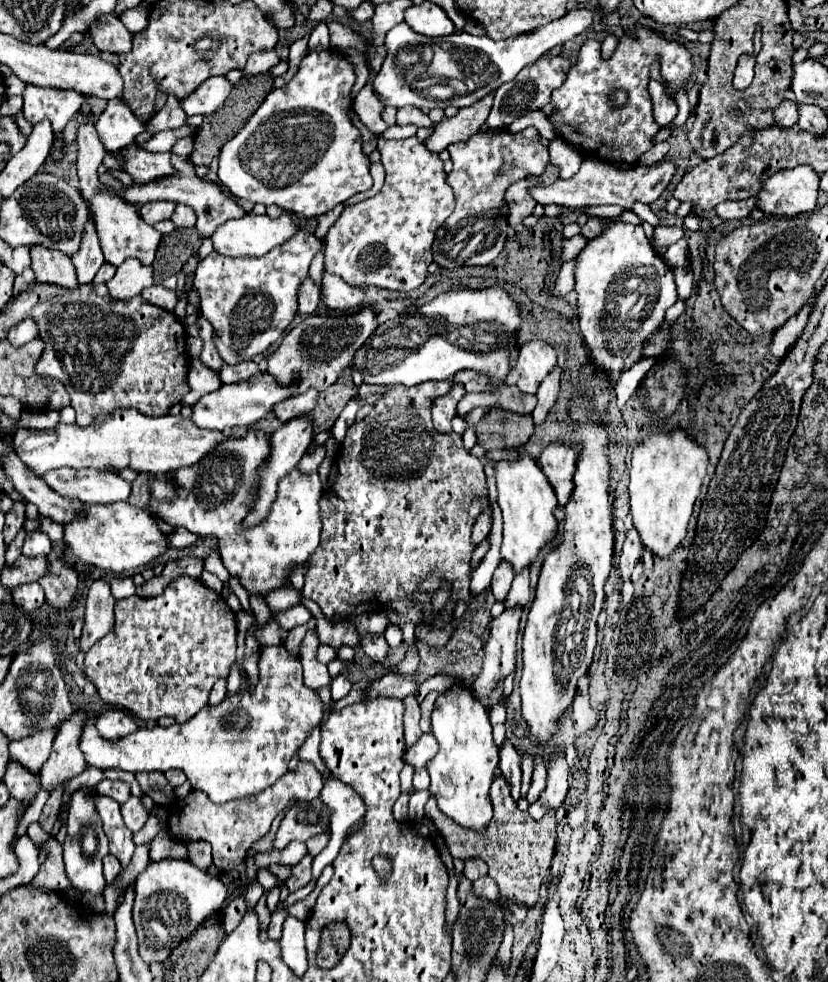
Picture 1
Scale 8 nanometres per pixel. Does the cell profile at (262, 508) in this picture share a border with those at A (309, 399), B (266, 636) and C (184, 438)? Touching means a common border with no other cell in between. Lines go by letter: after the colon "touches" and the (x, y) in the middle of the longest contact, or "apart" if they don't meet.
A: touches (298, 416)
B: apart
C: apart

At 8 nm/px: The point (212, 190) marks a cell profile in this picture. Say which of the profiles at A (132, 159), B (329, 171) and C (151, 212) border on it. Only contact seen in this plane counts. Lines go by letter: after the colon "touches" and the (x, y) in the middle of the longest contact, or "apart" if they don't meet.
A: touches (162, 178)
B: touches (227, 191)
C: touches (158, 200)

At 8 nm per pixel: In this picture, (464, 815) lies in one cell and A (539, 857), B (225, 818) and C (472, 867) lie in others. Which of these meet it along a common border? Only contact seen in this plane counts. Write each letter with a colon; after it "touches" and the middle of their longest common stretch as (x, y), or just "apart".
A: touches (461, 825)
B: apart
C: apart

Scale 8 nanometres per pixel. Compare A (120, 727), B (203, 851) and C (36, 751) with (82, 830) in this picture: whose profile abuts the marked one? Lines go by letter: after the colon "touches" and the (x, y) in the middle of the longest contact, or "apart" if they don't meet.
A: apart
B: apart
C: apart

